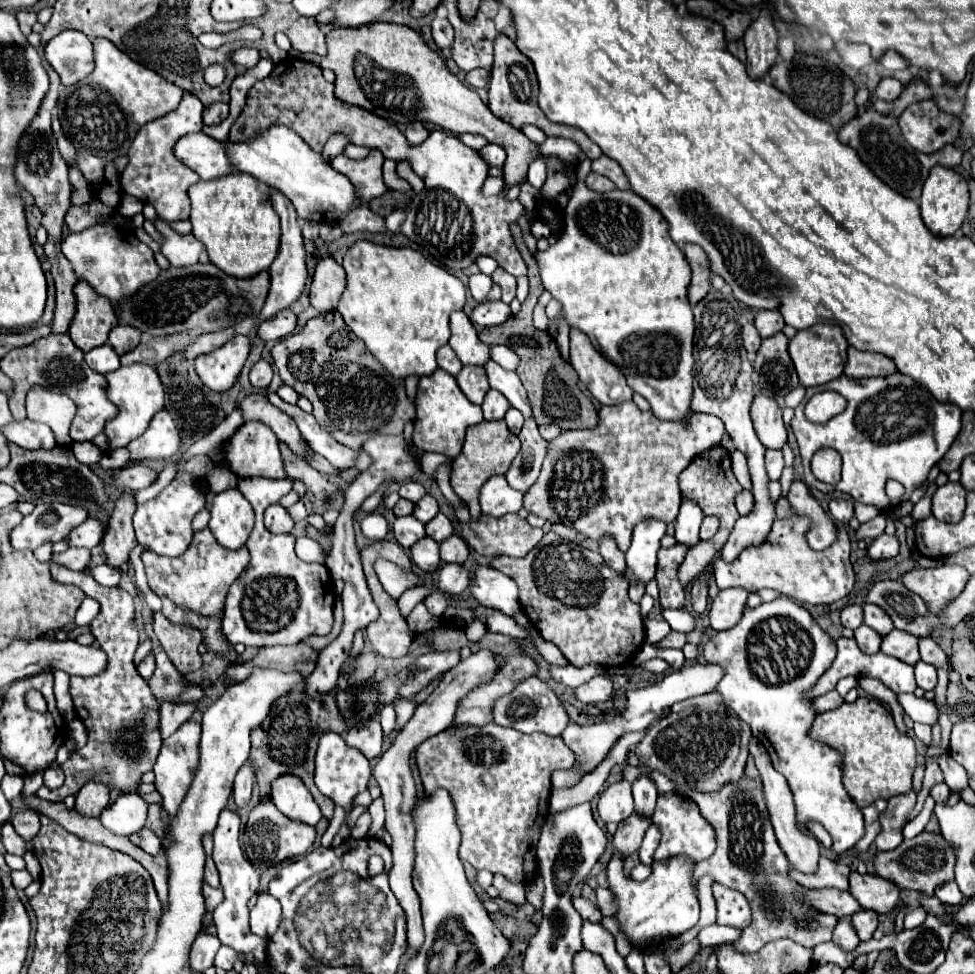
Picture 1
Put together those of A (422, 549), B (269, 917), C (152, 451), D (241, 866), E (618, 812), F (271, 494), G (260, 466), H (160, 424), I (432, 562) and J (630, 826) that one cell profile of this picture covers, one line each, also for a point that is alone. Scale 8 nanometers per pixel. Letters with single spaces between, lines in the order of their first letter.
A I
B
C H
D
E
F
G
J

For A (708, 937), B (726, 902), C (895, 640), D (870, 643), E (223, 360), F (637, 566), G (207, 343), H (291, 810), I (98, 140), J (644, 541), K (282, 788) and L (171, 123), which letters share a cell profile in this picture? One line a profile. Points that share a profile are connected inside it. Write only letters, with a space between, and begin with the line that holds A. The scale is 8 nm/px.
A
B
C
D
E
F J
G
H K
I
L

